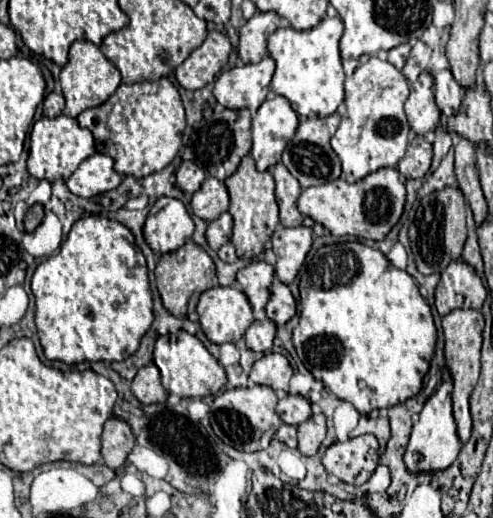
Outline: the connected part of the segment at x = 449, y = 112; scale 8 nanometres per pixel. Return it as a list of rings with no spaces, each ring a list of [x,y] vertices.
[[[449,69],[439,71],[435,75],[435,99],[437,99],[437,107],[445,117],[453,117],[461,107],[463,87],[453,79]]]

